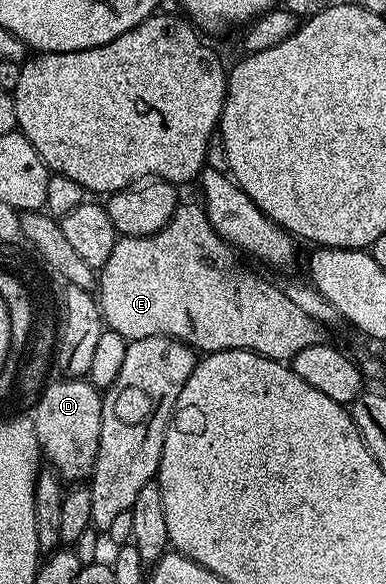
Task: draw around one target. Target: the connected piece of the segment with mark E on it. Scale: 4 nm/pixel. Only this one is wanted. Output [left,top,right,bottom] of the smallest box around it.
[99,202,327,364]

